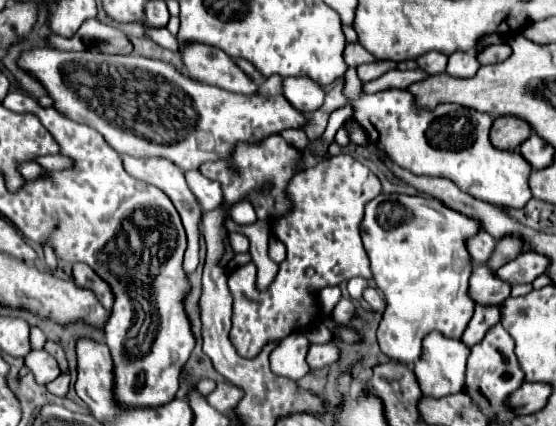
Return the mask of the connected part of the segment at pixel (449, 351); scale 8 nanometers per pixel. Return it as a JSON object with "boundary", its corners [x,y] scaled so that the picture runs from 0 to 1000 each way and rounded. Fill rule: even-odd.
{"boundary":[[[773,782],[763,796],[763,829],[759,843],[745,857],[745,876],[752,885],[755,913],[763,927],[791,937],[809,923],[827,923],[838,899],[838,843],[845,833],[845,819],[824,800],[824,796],[802,796],[791,782]]]}

